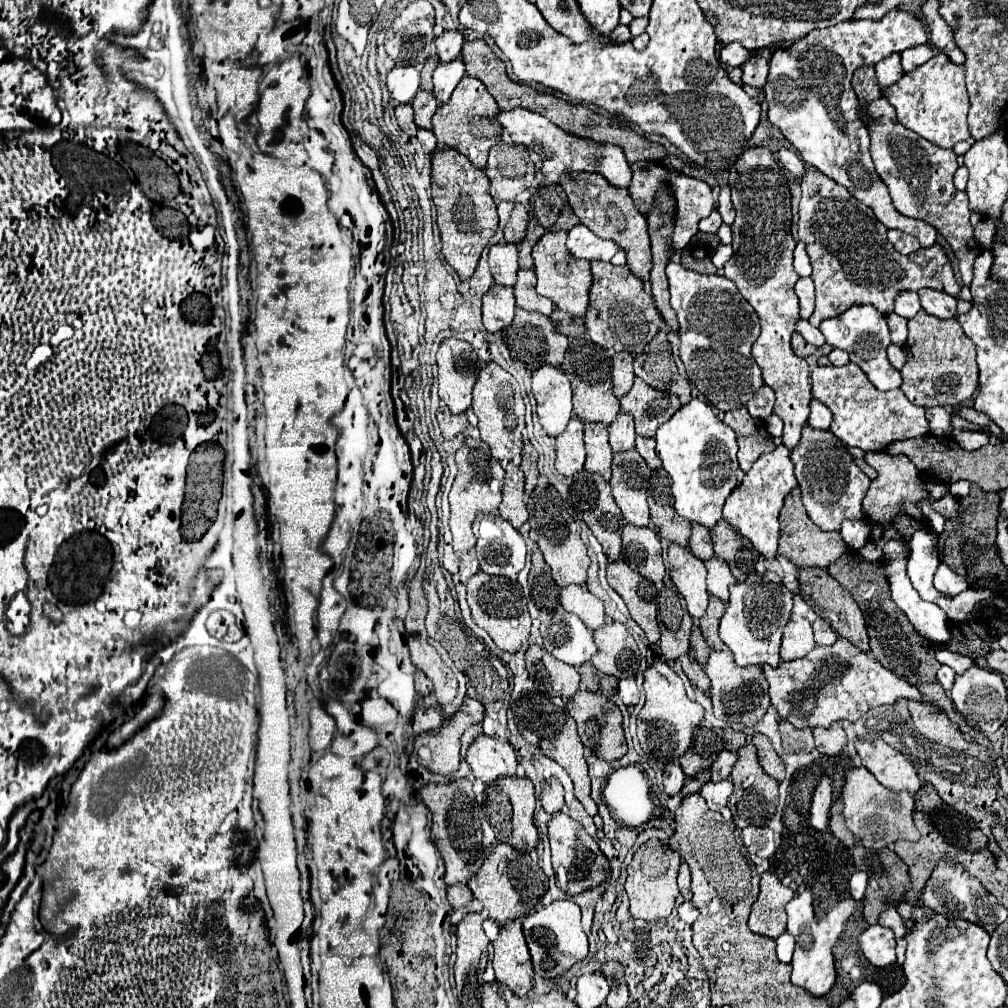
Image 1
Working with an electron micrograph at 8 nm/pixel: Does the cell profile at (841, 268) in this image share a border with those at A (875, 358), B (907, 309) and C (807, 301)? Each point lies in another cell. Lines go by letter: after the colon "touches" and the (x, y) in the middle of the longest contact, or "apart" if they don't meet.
A: touches (853, 306)
B: touches (901, 292)
C: touches (815, 290)

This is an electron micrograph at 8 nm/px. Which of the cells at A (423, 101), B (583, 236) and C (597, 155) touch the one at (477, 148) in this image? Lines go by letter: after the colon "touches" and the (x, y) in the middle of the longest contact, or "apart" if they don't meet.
A: touches (432, 117)
B: apart
C: touches (498, 121)

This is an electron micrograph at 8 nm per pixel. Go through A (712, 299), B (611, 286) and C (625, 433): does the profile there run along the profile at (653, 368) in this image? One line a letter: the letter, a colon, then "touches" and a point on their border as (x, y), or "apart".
A: touches (689, 381)
B: touches (648, 342)
C: apart

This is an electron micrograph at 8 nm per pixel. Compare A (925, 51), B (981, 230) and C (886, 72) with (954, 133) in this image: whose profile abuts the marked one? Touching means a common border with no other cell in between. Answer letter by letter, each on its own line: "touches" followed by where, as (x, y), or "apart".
A: touches (918, 65)
B: apart
C: touches (895, 82)

